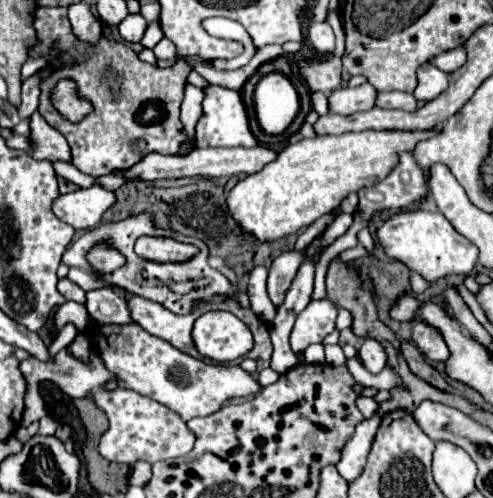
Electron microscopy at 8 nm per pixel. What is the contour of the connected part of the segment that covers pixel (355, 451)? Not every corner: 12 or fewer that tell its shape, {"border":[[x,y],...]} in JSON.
{"border":[[380,414],[356,426],[344,444],[338,472],[346,482],[364,470]]}

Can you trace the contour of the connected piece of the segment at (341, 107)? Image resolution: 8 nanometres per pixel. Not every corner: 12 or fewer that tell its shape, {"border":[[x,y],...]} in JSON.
{"border":[[372,84],[328,94],[330,112],[350,116],[376,106]]}

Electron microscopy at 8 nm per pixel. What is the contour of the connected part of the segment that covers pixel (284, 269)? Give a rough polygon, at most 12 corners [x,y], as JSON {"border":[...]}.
{"border":[[284,252],[272,262],[268,296],[276,310],[302,262],[302,252]]}

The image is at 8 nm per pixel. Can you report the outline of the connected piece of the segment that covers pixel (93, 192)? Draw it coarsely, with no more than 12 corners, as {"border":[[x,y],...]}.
{"border":[[100,186],[60,194],[52,212],[88,230],[114,204]]}

